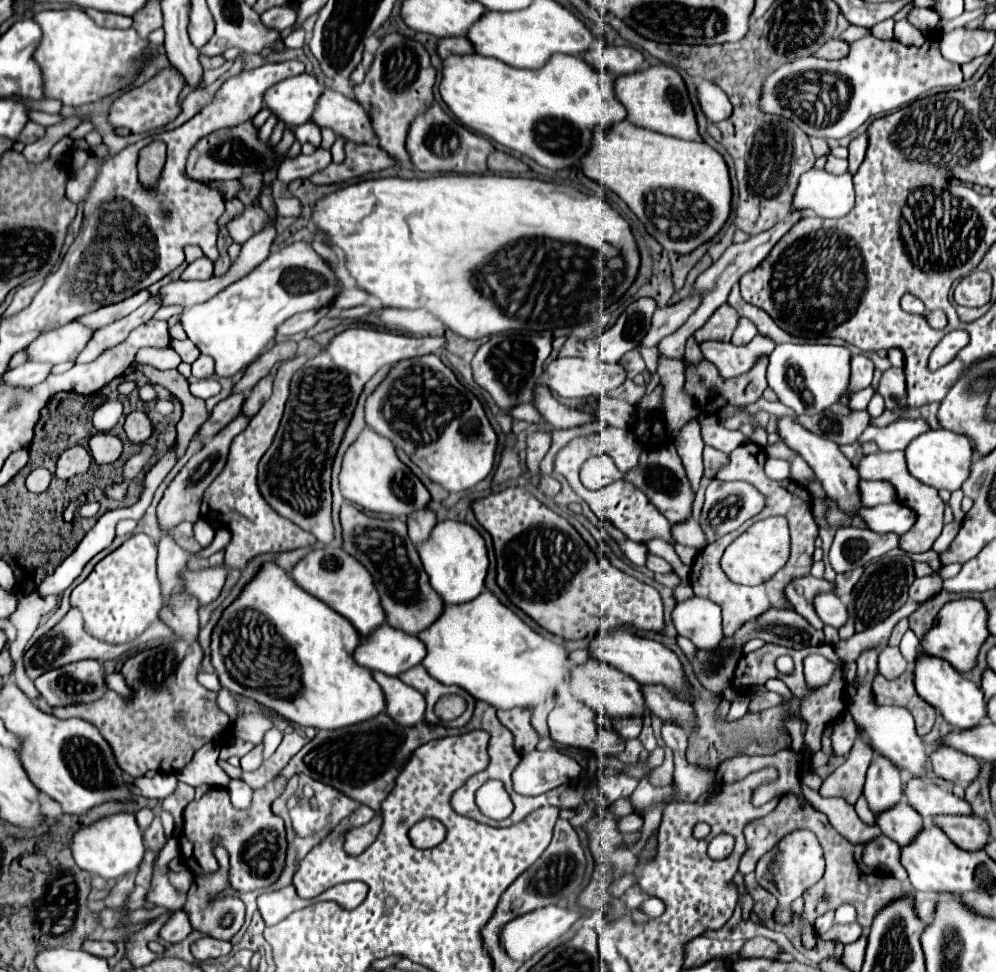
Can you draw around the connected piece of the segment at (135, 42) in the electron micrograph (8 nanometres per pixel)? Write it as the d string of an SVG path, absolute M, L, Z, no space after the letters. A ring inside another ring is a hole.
M81 8L43 10L33 16L41 26L41 42L35 50L35 62L43 72L43 94L67 106L81 106L127 90L137 80L133 56L143 52L147 40L139 38L133 28L111 30L97 26Z

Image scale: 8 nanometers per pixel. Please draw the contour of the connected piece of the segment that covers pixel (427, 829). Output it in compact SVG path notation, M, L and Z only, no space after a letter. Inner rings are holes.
M425 818L409 830L409 838L416 848L433 848L439 844L439 840L445 838L445 828L439 820Z

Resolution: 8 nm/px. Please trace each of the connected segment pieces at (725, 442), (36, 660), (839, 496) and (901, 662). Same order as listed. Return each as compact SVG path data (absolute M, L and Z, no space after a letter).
M701 412L699 414L699 424L701 424L701 438L705 446L711 446L715 450L721 452L731 452L735 450L739 444L747 442L747 436L743 436L739 430L727 430L725 426L721 426L717 422L715 414L707 414Z
M69 608L69 612L47 632L43 634L27 652L25 652L25 670L27 670L27 676L31 680L39 678L43 672L51 670L51 668L61 668L65 664L71 664L71 662L79 662L79 660L99 660L99 662L105 662L105 660L115 660L119 658L121 654L125 654L127 650L135 648L135 646L141 646L149 640L155 640L155 638L167 638L169 634L169 628L161 622L151 622L151 626L133 642L129 644L121 644L121 646L113 646L113 644L107 644L107 642L101 642L93 636L89 636L85 630L83 630L83 618L81 618L81 612L79 608Z
M789 416L777 418L777 434L791 450L795 450L811 466L815 476L821 480L821 484L827 492L827 498L831 498L843 512L853 514L857 510L857 506L861 504L861 500L859 500L859 474L857 474L855 466L841 454L839 446L833 440L823 440L821 436L809 432L807 428L797 424Z
M885 646L879 652L879 674L883 674L887 680L899 678L907 670L907 660L901 656L901 652L893 646Z

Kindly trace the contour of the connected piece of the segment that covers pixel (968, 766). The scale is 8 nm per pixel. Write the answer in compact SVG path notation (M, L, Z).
M937 746L929 754L937 778L957 784L971 784L979 774L979 760L951 746Z

